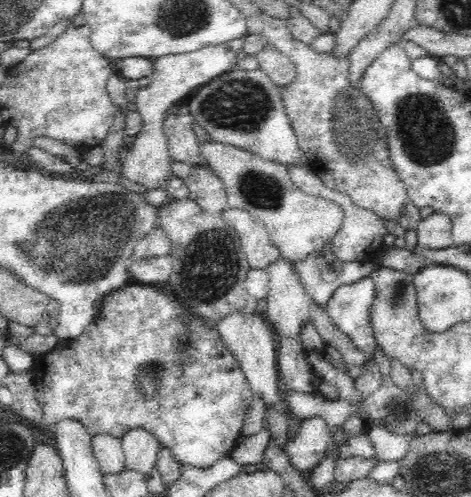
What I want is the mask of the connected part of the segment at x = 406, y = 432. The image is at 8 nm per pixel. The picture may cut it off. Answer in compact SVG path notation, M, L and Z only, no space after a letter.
M384 374L382 386L376 392L368 394L366 400L360 404L360 408L368 412L368 416L374 420L376 426L382 426L398 436L412 436L420 422L430 424L434 432L454 432L454 418L446 412L442 404L432 400L432 396L424 388L418 388L418 390L398 388L388 374Z

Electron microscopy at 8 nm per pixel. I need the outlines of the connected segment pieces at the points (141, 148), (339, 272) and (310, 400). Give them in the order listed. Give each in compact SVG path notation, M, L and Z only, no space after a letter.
M246 36L240 42L234 40L228 44L208 46L208 48L196 50L196 52L188 52L188 54L166 54L166 56L152 60L154 68L150 74L150 84L148 84L148 88L138 90L138 94L136 94L136 106L138 106L138 112L142 114L144 126L136 138L128 140L128 144L124 148L124 156L122 156L120 174L126 184L136 186L140 190L152 190L152 188L164 188L164 184L174 176L174 172L172 172L174 160L170 158L168 136L164 132L168 108L172 108L176 102L186 104L198 92L198 88L202 88L208 82L212 82L214 78L234 70L238 64L238 54L244 48L244 40L246 40Z
M330 248L324 250L314 250L310 252L306 258L298 258L290 262L292 268L296 270L298 280L304 286L304 292L310 296L312 304L318 304L326 314L328 314L328 302L334 296L338 286L348 286L348 284L356 284L368 276L372 276L372 272L378 268L372 260L368 262L338 262L336 254Z
M282 388L282 390L284 390L284 398L288 402L288 408L294 416L298 416L302 420L320 416L328 424L332 438L338 432L336 428L340 428L344 424L344 420L350 416L350 412L356 410L352 404L346 404L344 400L326 402L318 394L304 394L304 392L294 392L294 390L286 390L286 388Z

